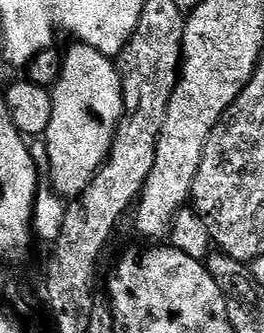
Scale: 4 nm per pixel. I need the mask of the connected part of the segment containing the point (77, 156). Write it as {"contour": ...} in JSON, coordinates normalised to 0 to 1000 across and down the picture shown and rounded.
{"contour":[[[326,132],[250,141],[231,228],[193,270],[201,360],[170,405],[186,538],[212,580],[284,601],[352,541],[405,471],[466,345],[466,267],[451,201],[409,165]]]}

